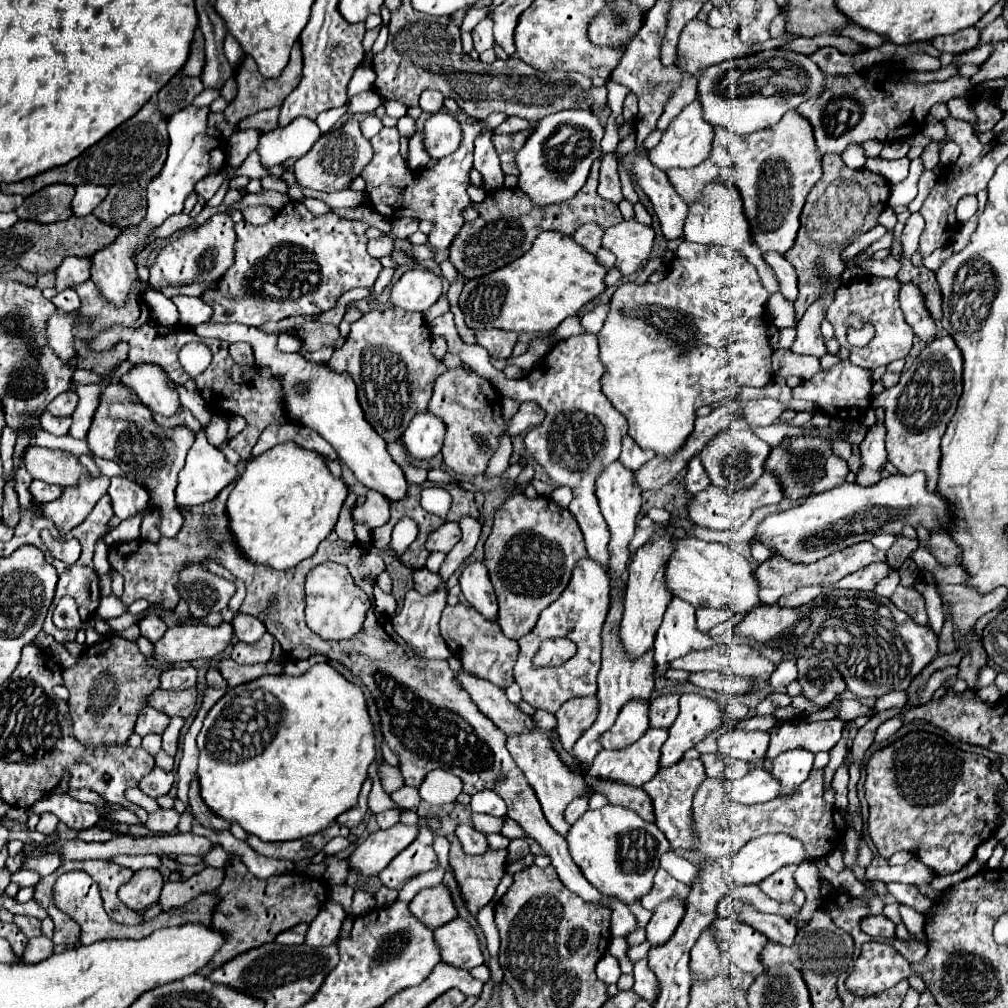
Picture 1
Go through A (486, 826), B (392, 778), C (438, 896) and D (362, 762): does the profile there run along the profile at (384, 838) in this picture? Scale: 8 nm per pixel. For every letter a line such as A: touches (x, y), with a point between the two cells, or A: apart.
A: apart
B: apart
C: apart
D: apart

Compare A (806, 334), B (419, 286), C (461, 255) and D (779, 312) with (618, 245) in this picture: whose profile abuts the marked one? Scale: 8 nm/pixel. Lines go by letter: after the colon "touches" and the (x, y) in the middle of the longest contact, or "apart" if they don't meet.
A: apart
B: apart
C: touches (614, 225)
D: apart

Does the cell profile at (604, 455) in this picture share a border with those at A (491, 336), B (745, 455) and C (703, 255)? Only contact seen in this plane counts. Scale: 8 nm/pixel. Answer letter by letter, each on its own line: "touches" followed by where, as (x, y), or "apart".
A: touches (484, 347)
B: apart
C: touches (604, 393)

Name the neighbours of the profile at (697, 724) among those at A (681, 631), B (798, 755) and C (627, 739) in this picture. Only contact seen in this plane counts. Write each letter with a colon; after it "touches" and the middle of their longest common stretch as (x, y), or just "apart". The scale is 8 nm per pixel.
A: apart
B: apart
C: apart

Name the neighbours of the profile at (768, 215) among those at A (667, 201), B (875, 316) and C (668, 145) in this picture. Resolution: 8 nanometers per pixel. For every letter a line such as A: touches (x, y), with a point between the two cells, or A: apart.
A: touches (675, 189)
B: apart
C: touches (702, 160)

